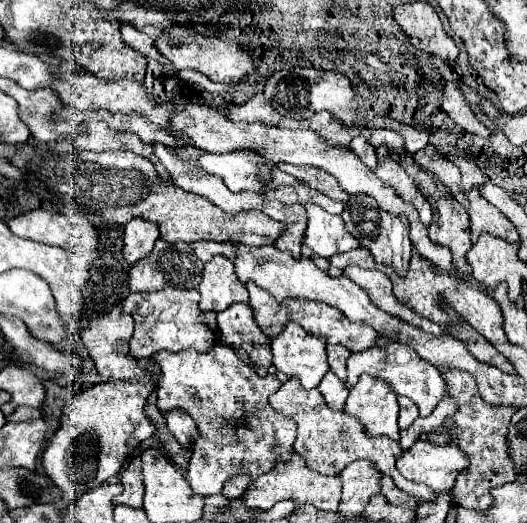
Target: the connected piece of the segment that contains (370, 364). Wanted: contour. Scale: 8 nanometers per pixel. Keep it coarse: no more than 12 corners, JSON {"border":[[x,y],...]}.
{"border":[[398,341],[348,357],[362,373],[384,379],[428,417],[446,391],[440,371]]}

